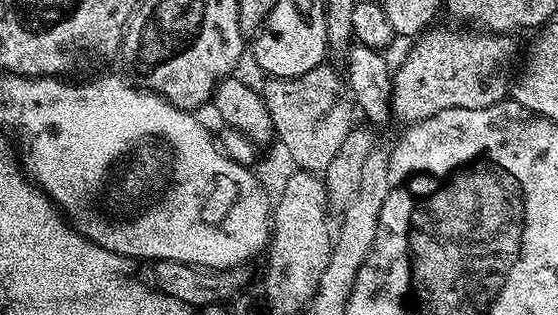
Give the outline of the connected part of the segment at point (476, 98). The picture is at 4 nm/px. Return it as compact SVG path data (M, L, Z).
M431 28L421 35L413 43L414 46L406 54L406 59L402 62L402 67L395 69L392 74L392 114L402 121L402 124L413 124L415 122L423 122L426 118L436 116L436 112L444 112L448 108L488 108L497 102L507 101L508 95L511 93L512 76L510 80L510 69L514 66L514 42L510 34L496 34L493 32L478 32L482 34L453 34L450 30L438 30L439 28Z

